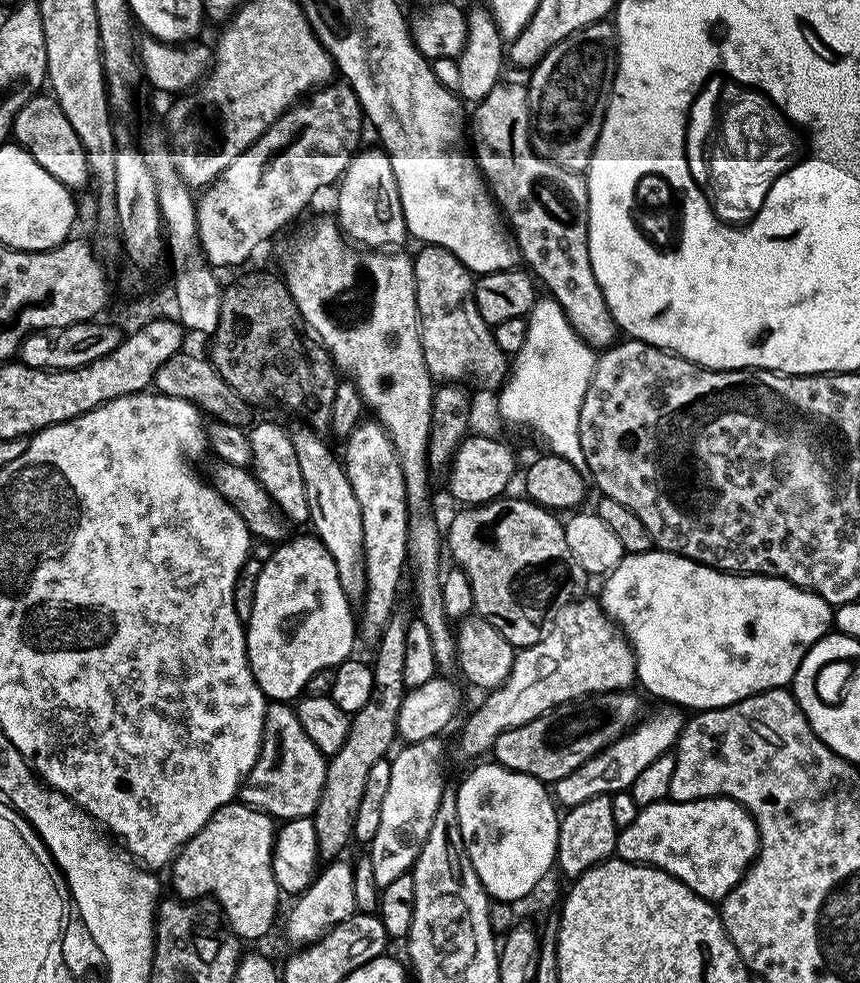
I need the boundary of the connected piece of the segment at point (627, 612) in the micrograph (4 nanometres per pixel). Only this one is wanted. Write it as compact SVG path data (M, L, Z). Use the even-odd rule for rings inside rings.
M649 550L646 552L629 552L623 558L622 562L618 562L618 566L614 566L614 570L607 573L603 577L602 583L604 585L600 588L600 593L598 593L598 599L601 608L604 609L605 614L608 616L609 620L615 622L620 631L623 632L624 637L628 639L628 644L632 648L632 652L636 656L636 679L638 681L639 687L644 687L646 691L652 696L657 696L657 701L667 702L669 704L674 704L679 706L681 709L689 710L703 710L705 708L725 708L731 704L736 704L740 700L745 700L748 696L753 696L756 692L765 692L771 688L783 688L785 686L791 685L794 674L798 670L798 666L802 662L802 658L810 650L810 646L814 646L814 642L818 642L822 637L827 636L830 629L834 624L834 608L833 605L827 604L821 596L814 594L813 592L808 592L804 588L799 588L794 586L789 582L789 580L783 580L780 576L757 576L755 574L737 574L735 572L726 572L719 568L712 568L709 564L700 564L697 560L691 560L685 556L680 556L677 552L662 552L659 550Z

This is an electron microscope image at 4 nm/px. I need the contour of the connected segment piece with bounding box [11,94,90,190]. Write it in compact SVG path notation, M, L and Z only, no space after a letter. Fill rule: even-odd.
M37 94L29 98L12 118L11 135L15 143L24 148L46 170L46 174L58 178L70 190L89 187L90 173L86 160L86 150L82 150L82 142L78 142L78 134L74 134L74 126L66 114L62 114L62 106L58 106L56 97L51 94Z

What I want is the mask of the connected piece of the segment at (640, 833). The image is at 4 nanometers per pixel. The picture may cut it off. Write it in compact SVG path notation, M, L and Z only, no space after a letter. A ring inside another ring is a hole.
M708 796L704 800L660 801L659 804L645 804L637 811L630 826L619 829L616 837L615 855L630 864L642 864L649 868L660 868L681 880L691 892L697 892L709 902L723 901L735 884L744 877L756 853L760 851L760 835L752 816L744 805L728 796Z

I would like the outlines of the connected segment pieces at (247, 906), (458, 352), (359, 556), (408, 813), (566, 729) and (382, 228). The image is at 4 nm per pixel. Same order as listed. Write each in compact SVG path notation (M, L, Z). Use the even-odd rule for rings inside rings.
M233 802L222 806L186 842L170 865L172 872L172 888L181 900L199 900L208 898L215 900L227 927L231 928L241 941L260 940L272 928L276 920L276 907L280 904L282 893L274 878L274 866L272 865L272 847L276 841L276 830L278 824L268 813L260 811L259 808L249 808L243 802Z
M437 244L421 247L420 253L415 253L412 265L416 279L416 314L420 317L420 341L426 358L428 373L436 382L469 382L477 380L493 390L503 385L510 372L509 357L504 355L492 337L492 328L478 314L476 305L476 286L473 273L450 250L440 248Z
M299 426L292 428L290 435L294 454L298 454L298 466L302 469L302 486L306 490L306 506L308 507L307 523L312 524L311 531L317 540L326 546L330 558L334 558L334 566L338 566L338 582L342 582L342 590L347 594L349 601L363 601L365 588L367 586L367 566L364 564L362 510L359 508L360 496L358 488L352 485L350 477L344 473L340 460L328 449L324 442L325 437L315 432L313 428Z
M431 736L422 742L405 743L400 753L391 757L390 786L386 789L386 799L382 802L382 815L378 825L378 834L374 834L370 845L370 863L374 866L374 882L379 888L390 886L394 878L409 875L412 865L416 863L418 854L430 834L430 826L434 826L434 814L438 814L438 806L442 802L442 794L448 784L448 752L444 749L443 739Z
M632 690L595 692L592 696L559 704L546 714L526 722L526 726L498 734L490 749L491 755L496 755L493 756L495 763L515 772L530 774L535 780L555 782L566 778L566 774L578 770L578 766L625 736L628 729L637 723L641 715L640 700L634 693Z
M365 147L357 151L352 161L346 166L343 176L338 181L340 193L336 196L336 213L334 219L340 225L341 232L349 241L364 244L368 250L392 250L395 244L400 244L403 240L409 239L406 218L402 214L402 198L398 194L398 182L394 178L394 166L390 166L390 158L383 147Z

